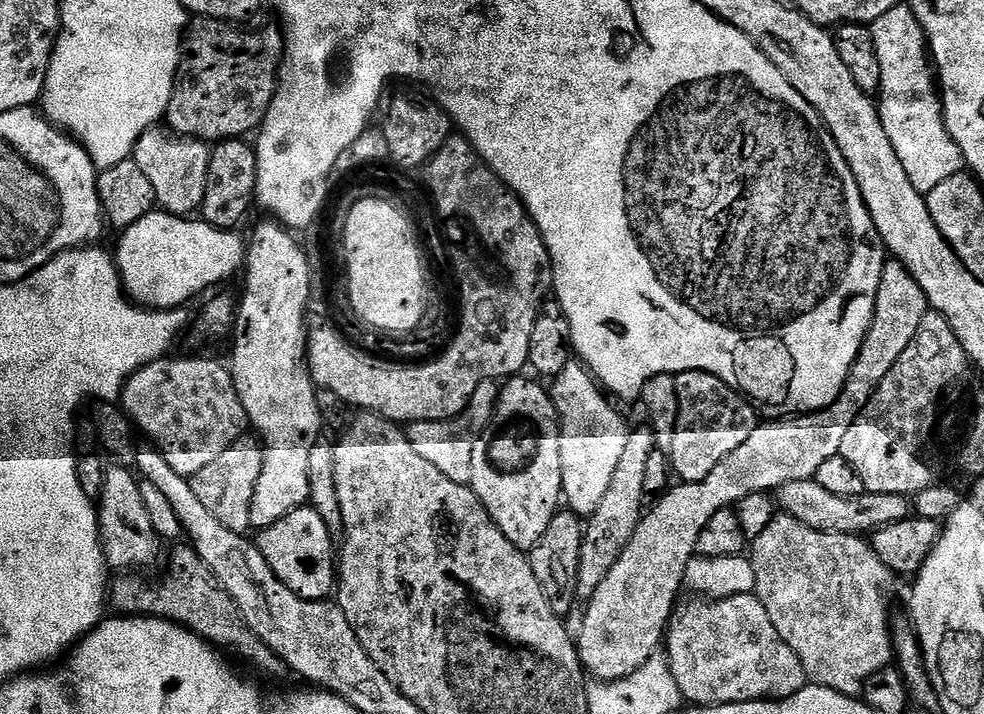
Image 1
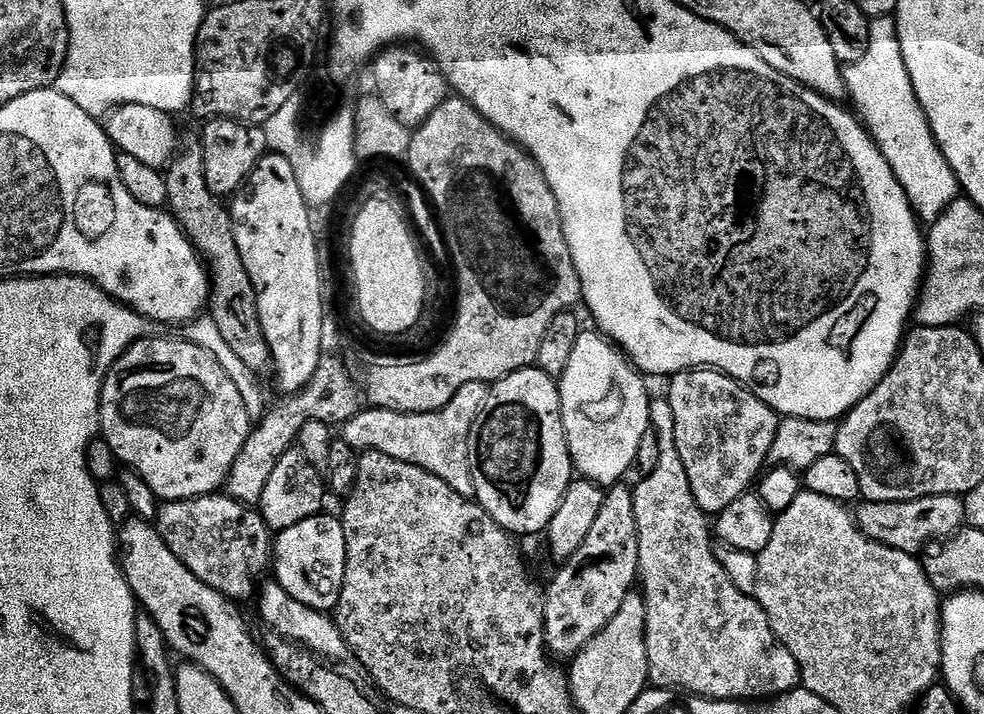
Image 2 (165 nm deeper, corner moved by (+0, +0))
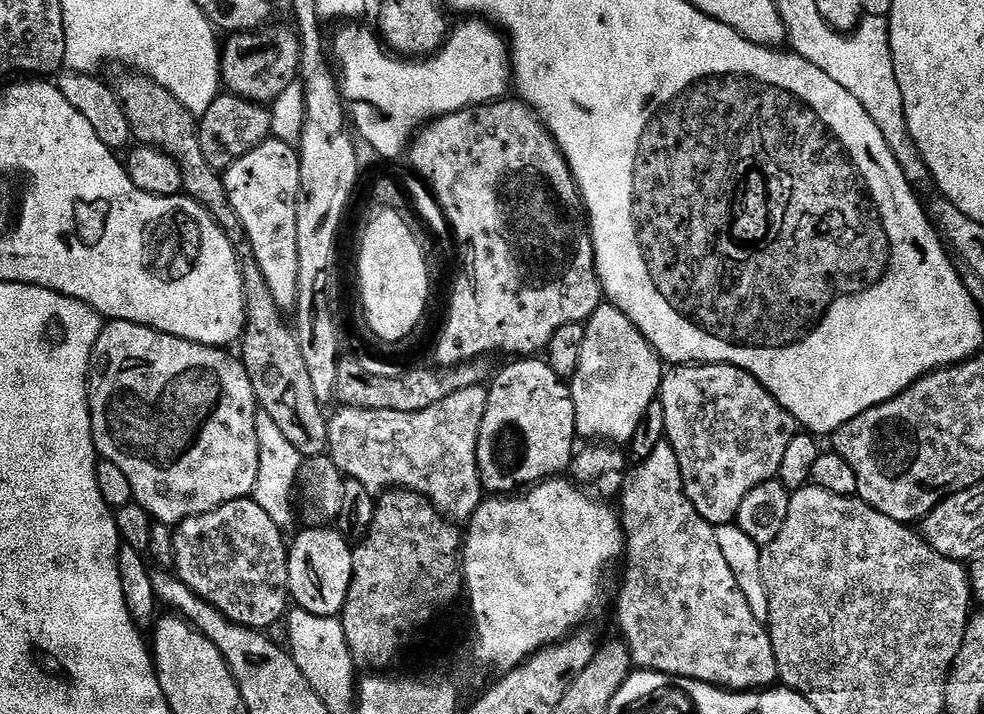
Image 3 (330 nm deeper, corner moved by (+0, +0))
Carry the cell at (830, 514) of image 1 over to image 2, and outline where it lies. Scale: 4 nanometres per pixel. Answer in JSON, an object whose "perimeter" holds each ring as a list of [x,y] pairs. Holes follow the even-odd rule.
{"perimeter":[[[938,494],[906,502],[864,500],[855,505],[854,515],[862,534],[866,534],[874,542],[913,554],[923,553],[929,546],[947,540],[966,524],[963,499],[950,494]]]}

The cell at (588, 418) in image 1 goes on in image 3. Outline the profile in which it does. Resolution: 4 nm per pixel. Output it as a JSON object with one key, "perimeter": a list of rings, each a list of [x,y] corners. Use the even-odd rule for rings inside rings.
{"perimeter":[[[610,302],[601,303],[594,314],[584,324],[586,342],[582,342],[582,359],[578,361],[578,370],[572,375],[570,387],[574,414],[576,415],[576,435],[589,436],[592,442],[611,442],[616,446],[624,446],[634,438],[634,430],[638,428],[647,407],[658,400],[660,384],[664,380],[665,365],[657,356],[650,342],[644,335]]]}

